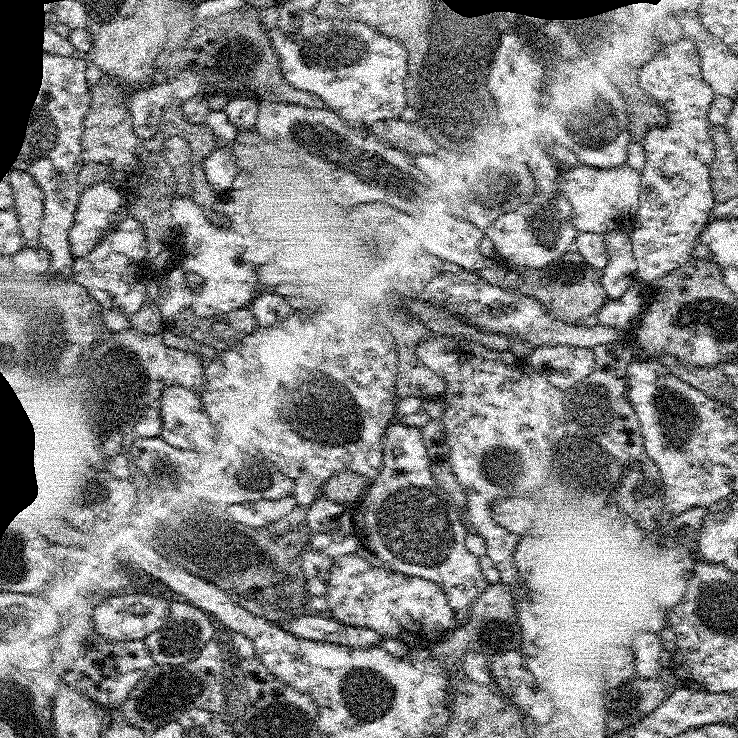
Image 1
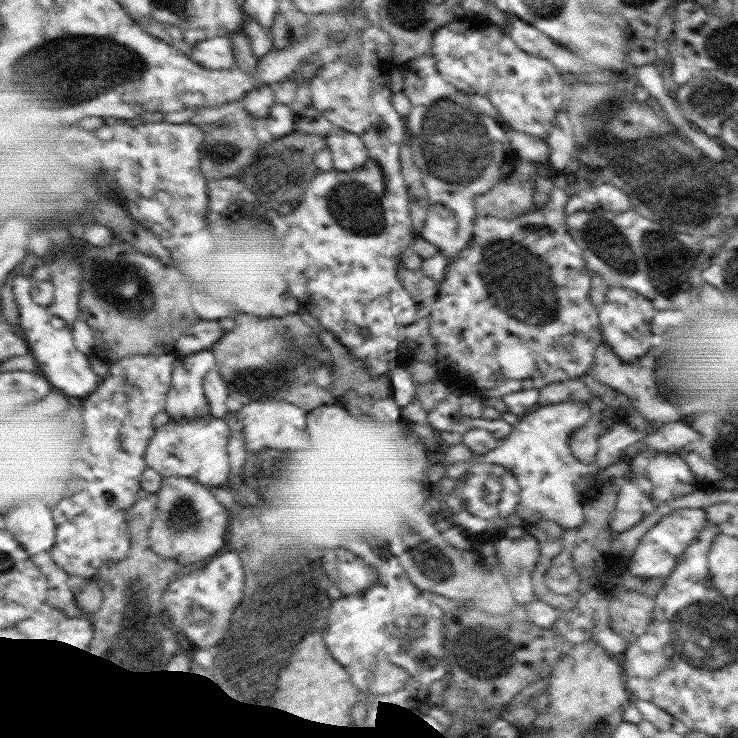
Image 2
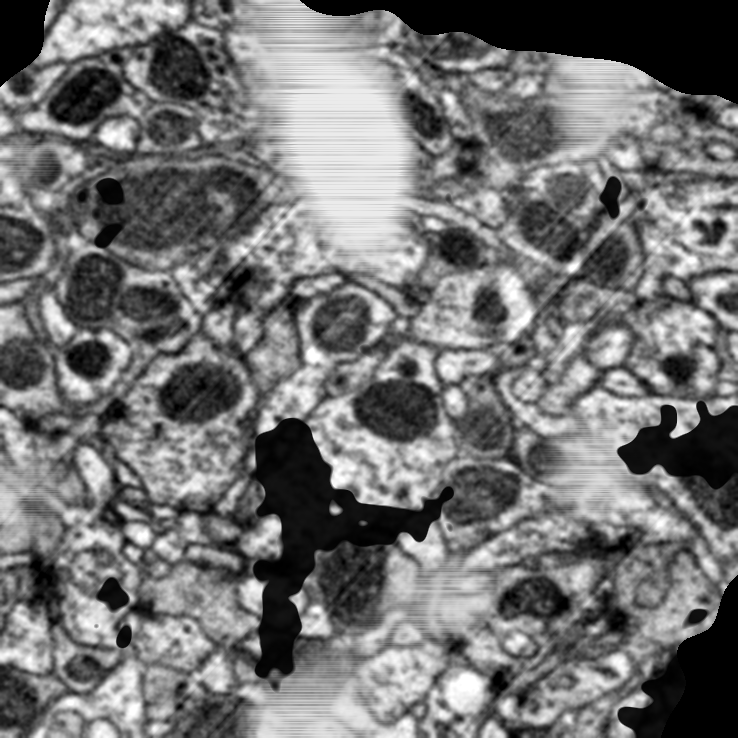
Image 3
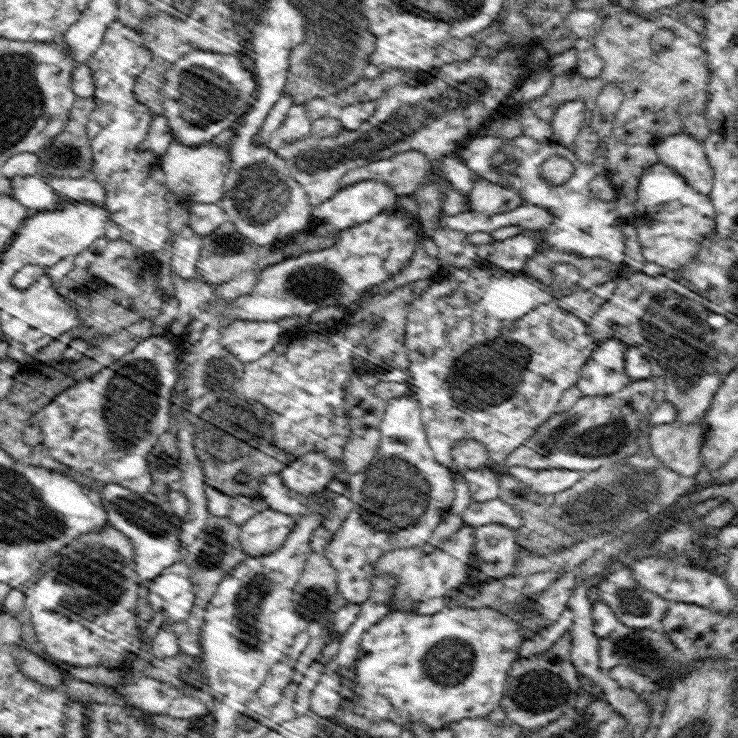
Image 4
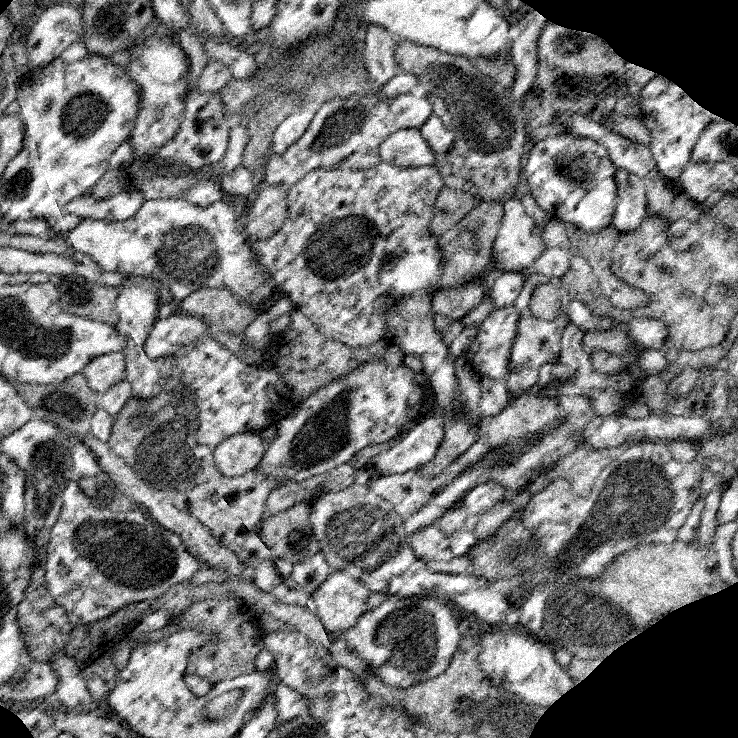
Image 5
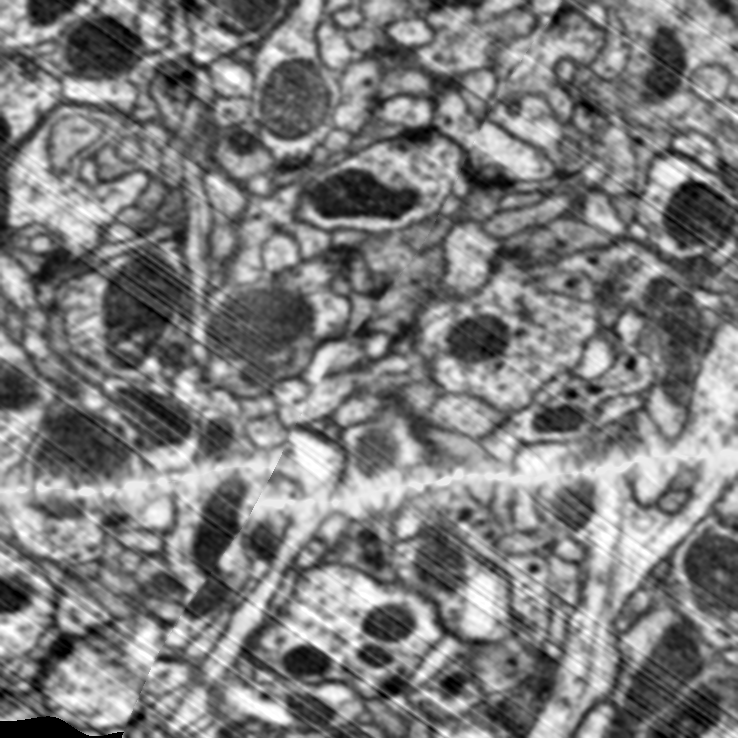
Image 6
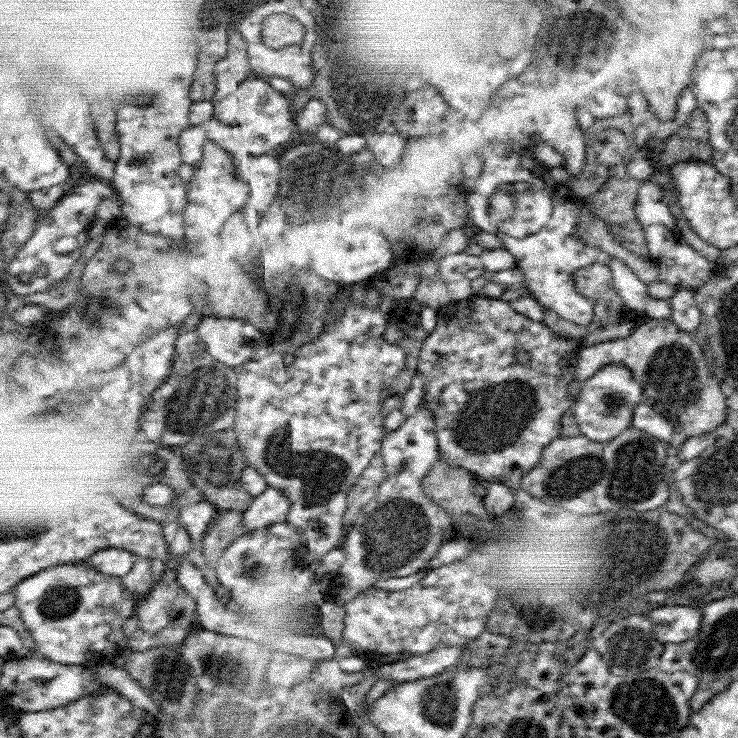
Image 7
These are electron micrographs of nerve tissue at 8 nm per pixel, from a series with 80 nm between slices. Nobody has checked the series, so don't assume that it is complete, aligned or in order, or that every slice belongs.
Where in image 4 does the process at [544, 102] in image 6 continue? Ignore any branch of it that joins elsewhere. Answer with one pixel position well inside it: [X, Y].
[580, 225]

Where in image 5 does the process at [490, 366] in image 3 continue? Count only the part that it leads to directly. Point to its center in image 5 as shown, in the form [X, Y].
[174, 336]

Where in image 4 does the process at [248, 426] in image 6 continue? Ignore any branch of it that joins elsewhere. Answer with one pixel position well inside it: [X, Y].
[261, 536]

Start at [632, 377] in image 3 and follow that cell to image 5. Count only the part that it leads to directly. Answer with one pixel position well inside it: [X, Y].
[40, 449]

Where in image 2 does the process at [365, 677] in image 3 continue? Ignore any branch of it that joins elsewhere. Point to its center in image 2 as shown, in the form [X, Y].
[185, 401]

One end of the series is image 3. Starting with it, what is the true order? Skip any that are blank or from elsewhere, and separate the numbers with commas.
3, 7, 2, 1, 4, 5, 6

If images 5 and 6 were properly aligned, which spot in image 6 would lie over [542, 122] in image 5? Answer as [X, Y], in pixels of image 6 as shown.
[703, 264]

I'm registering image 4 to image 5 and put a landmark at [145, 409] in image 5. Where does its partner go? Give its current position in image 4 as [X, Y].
[257, 474]

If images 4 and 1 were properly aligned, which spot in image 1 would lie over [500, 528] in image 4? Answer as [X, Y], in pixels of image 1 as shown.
[310, 562]

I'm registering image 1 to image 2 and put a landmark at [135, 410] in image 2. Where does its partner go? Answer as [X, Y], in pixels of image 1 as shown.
[664, 217]

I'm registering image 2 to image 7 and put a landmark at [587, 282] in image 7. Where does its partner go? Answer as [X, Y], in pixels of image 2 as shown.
[573, 439]

